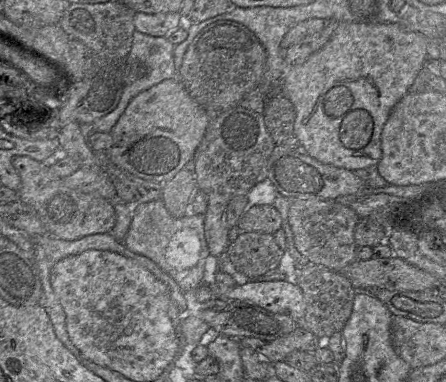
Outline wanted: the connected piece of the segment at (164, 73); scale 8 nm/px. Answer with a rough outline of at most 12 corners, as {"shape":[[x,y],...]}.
{"shape":[[135,31],[126,64],[146,73],[122,88],[114,110],[92,123],[110,133],[136,95],[176,77],[175,45]]}

